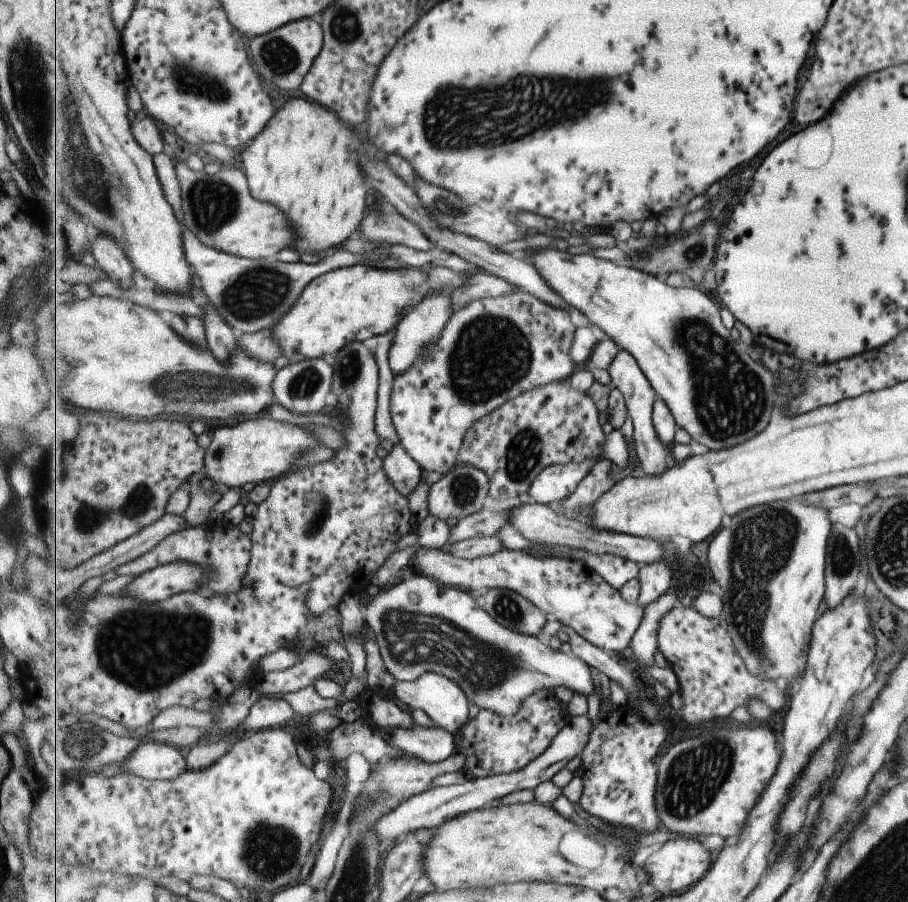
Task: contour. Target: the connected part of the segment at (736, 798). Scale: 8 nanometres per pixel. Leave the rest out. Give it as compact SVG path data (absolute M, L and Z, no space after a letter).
M756 722L751 725L741 726L741 728L729 728L729 726L723 726L723 724L721 724L721 726L709 726L709 728L705 728L703 734L681 740L679 744L674 744L660 758L658 763L656 807L661 824L671 832L677 832L678 835L693 834L693 836L701 836L701 834L705 834L707 836L709 834L717 834L717 836L722 836L723 838L729 838L729 836L740 836L748 824L752 811L756 808L757 803L760 802L764 793L768 790L768 786L772 783L775 774L777 774L779 762L781 762L781 752L779 752L779 748L777 748L777 736L773 734L771 728L767 728L767 726L757 726L757 724L763 723Z

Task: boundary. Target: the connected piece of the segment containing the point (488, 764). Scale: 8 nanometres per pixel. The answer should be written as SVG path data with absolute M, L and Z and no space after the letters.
M553 691L535 692L519 712L499 716L491 710L479 710L478 715L467 722L455 734L456 759L465 760L463 772L469 779L482 779L520 771L552 746L553 739L571 722L568 705L558 702Z

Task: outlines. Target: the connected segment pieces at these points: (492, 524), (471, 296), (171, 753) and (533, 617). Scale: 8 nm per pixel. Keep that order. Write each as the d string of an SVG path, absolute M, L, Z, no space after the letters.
M513 508L499 512L483 510L477 512L477 514L471 514L471 516L458 520L458 523L451 528L449 542L455 544L455 542L475 537L495 536L495 534L499 534L501 528L509 526L509 512L511 510Z
M481 272L473 274L469 278L469 284L451 292L449 298L453 301L453 304L460 302L466 307L473 300L505 296L505 294L511 294L513 290L516 290L515 286L511 286L507 280L503 280L503 278L492 273L484 274Z
M146 740L124 762L124 771L143 776L147 780L177 778L188 768L188 760L176 745Z
M491 587L480 602L489 616L514 631L539 636L549 617L528 598L513 590Z

